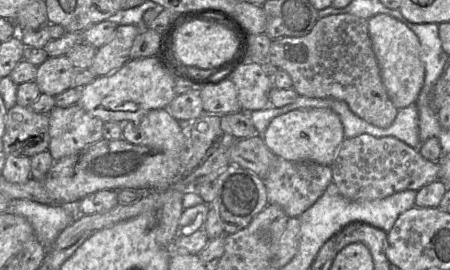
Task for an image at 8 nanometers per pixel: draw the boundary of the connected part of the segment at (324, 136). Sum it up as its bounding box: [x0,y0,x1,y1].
[263,109,344,166]

